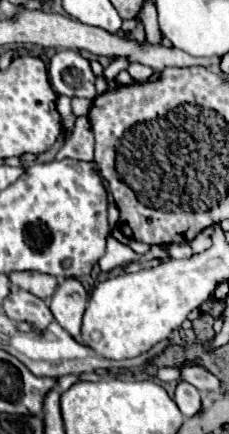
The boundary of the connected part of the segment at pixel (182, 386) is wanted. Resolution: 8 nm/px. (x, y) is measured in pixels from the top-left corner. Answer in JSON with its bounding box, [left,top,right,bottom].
[174,382,202,418]

